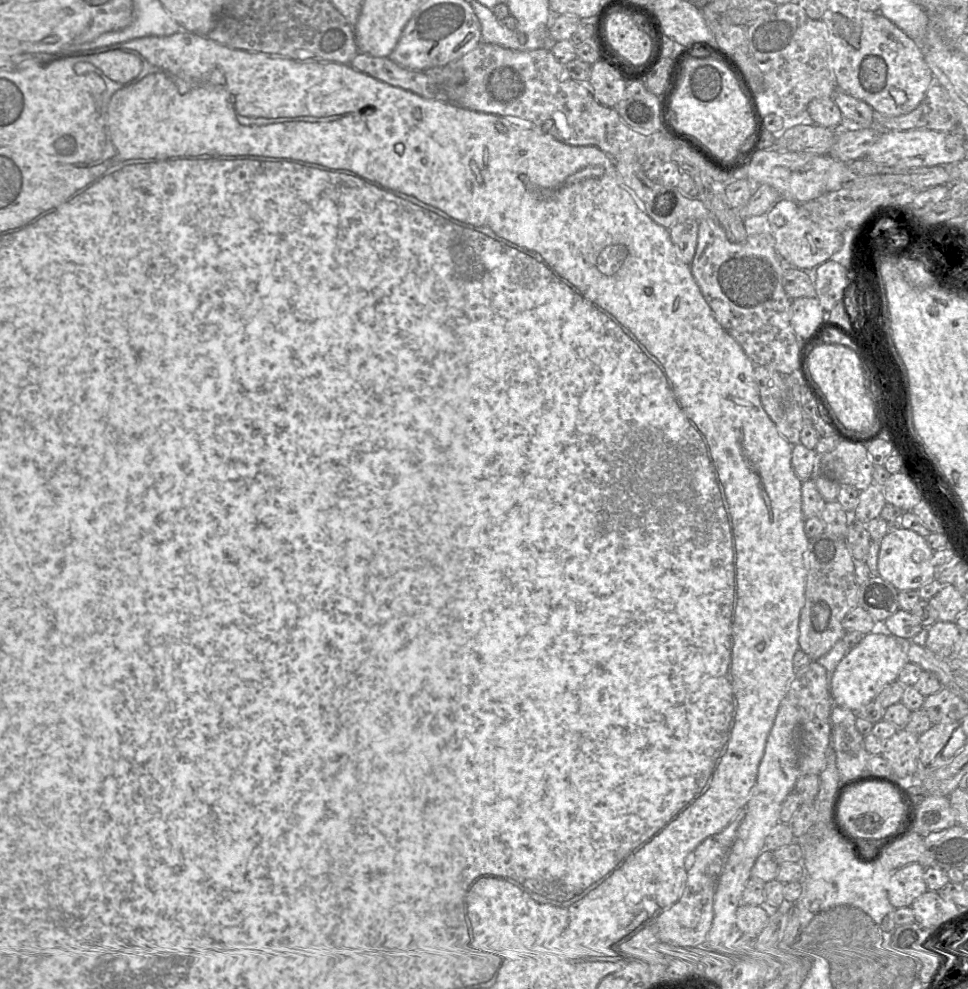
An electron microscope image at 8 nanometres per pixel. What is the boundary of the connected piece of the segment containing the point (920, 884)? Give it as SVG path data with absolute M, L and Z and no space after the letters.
M912 863L892 872L888 885L888 899L894 908L910 907L927 890L925 868Z

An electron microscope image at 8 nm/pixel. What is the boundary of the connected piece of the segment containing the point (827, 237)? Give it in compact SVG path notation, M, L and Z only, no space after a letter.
M780 198L766 214L774 247L786 265L804 271L813 271L830 260L841 248L841 232L825 229L801 214L801 205L792 199Z

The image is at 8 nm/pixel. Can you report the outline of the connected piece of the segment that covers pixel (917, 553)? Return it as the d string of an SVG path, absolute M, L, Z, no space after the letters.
M893 526L879 542L876 573L892 583L899 591L919 589L937 578L933 564L934 550L926 537L900 526Z

